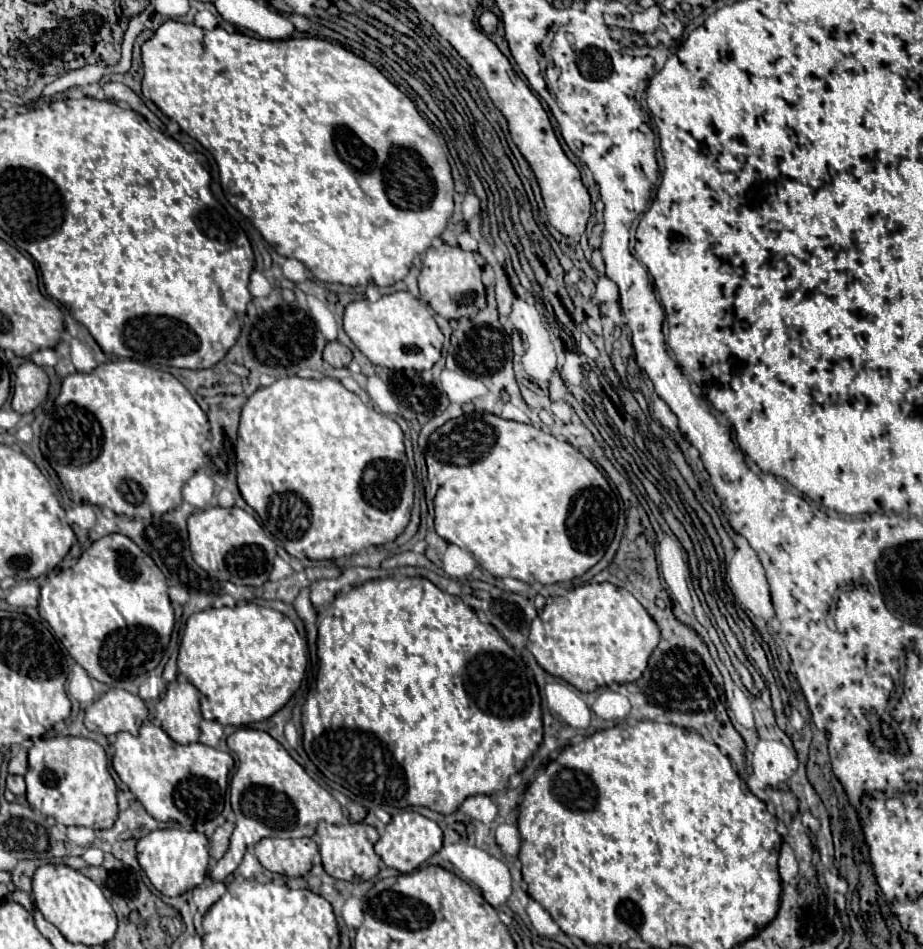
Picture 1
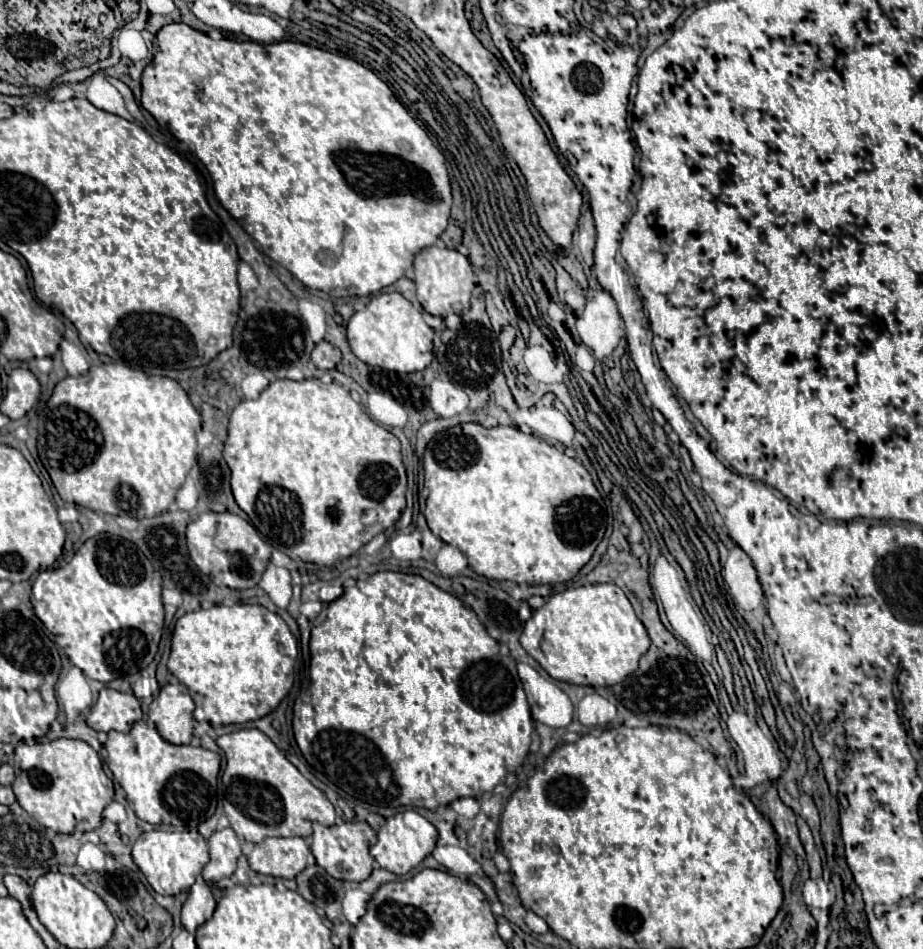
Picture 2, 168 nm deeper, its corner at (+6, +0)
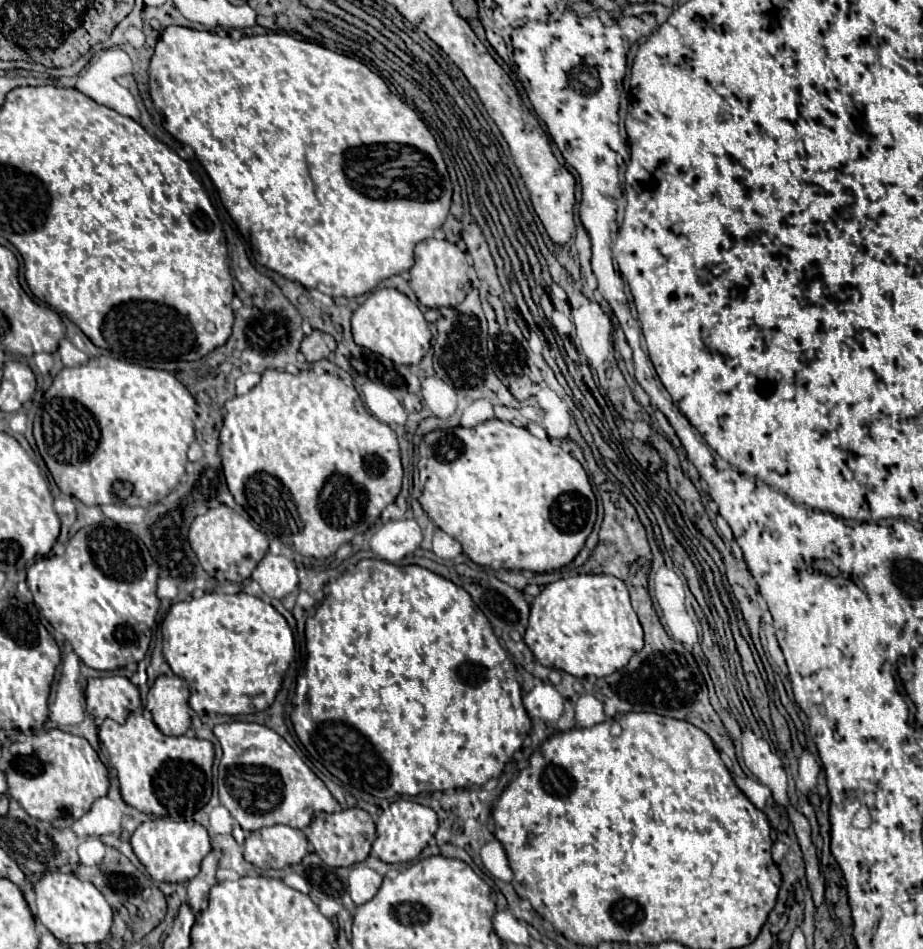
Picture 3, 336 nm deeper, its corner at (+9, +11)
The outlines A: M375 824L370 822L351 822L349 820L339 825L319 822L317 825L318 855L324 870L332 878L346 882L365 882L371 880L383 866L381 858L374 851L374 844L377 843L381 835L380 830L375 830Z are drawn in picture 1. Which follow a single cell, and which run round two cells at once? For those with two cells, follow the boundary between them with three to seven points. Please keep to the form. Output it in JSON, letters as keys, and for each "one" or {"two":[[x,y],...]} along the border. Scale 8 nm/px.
{"A":"one"}

